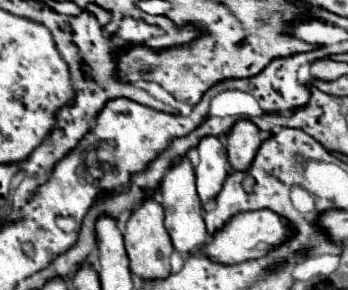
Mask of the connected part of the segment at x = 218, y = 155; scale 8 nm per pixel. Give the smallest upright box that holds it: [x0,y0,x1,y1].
[195,136,229,202]

